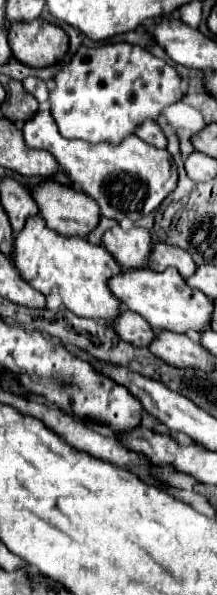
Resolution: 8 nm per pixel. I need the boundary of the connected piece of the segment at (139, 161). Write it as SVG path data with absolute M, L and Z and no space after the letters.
M38 111L32 119L24 123L24 139L32 149L44 149L52 153L62 171L72 179L74 185L80 185L98 205L104 217L108 219L130 219L138 221L150 215L174 189L178 183L178 167L172 167L172 155L164 149L156 149L142 139L128 137L120 147L110 147L108 143L84 143L74 139L64 139L56 131L56 121L48 111Z

